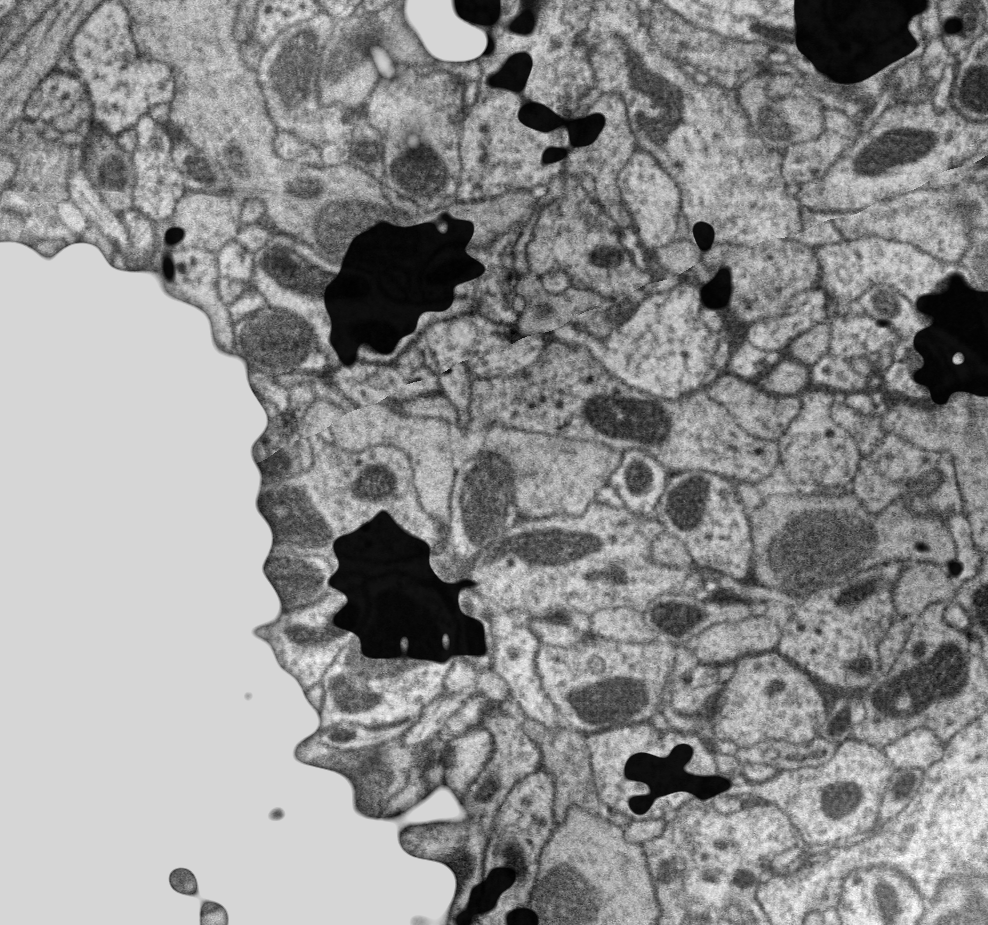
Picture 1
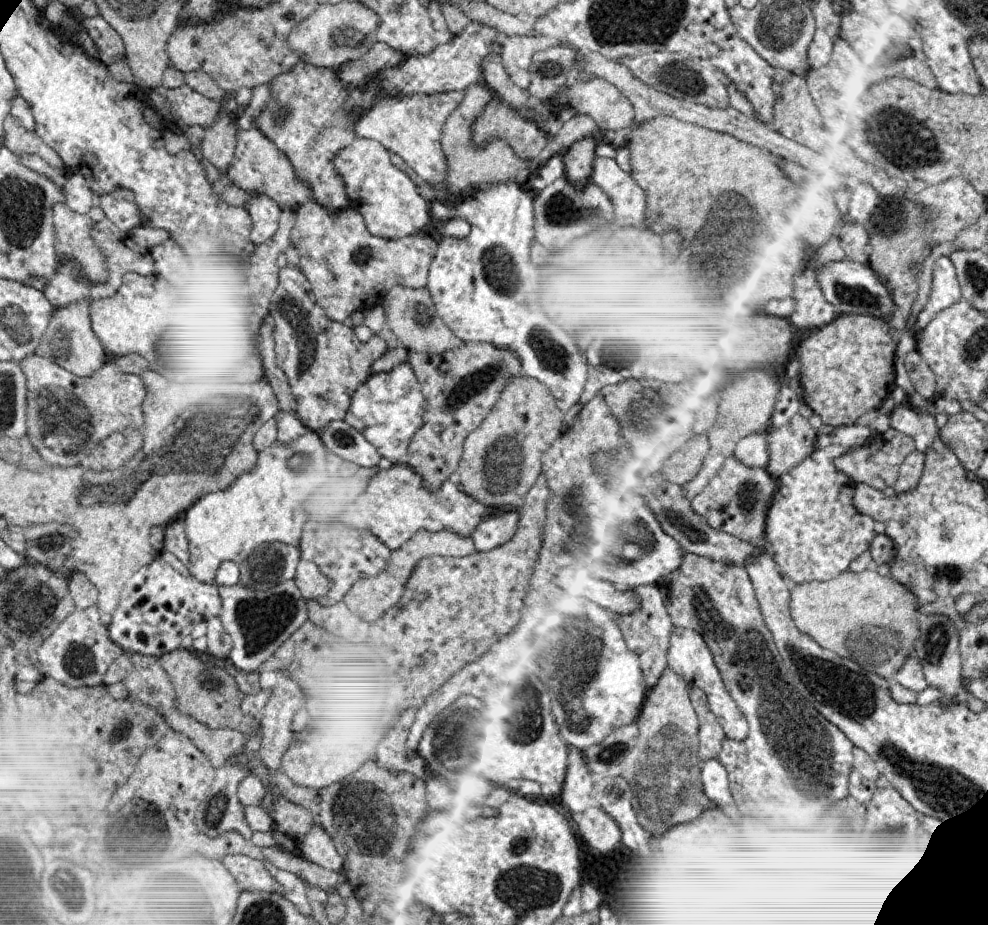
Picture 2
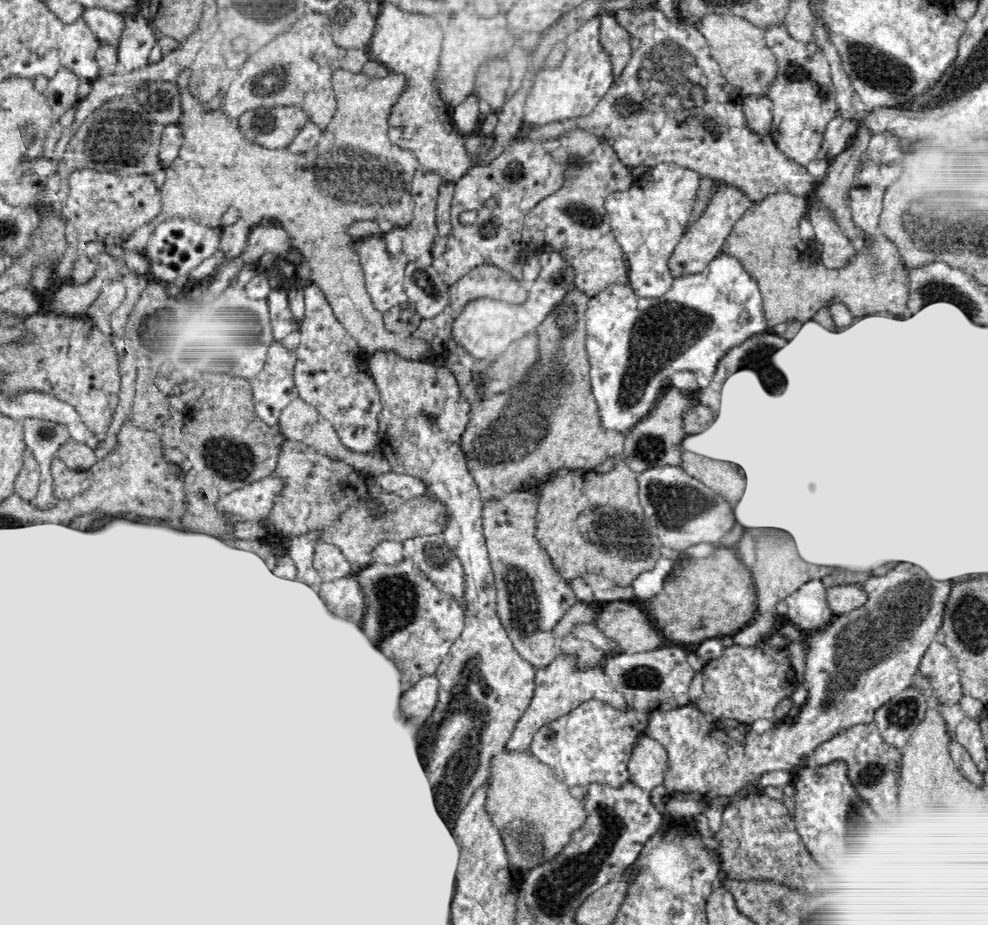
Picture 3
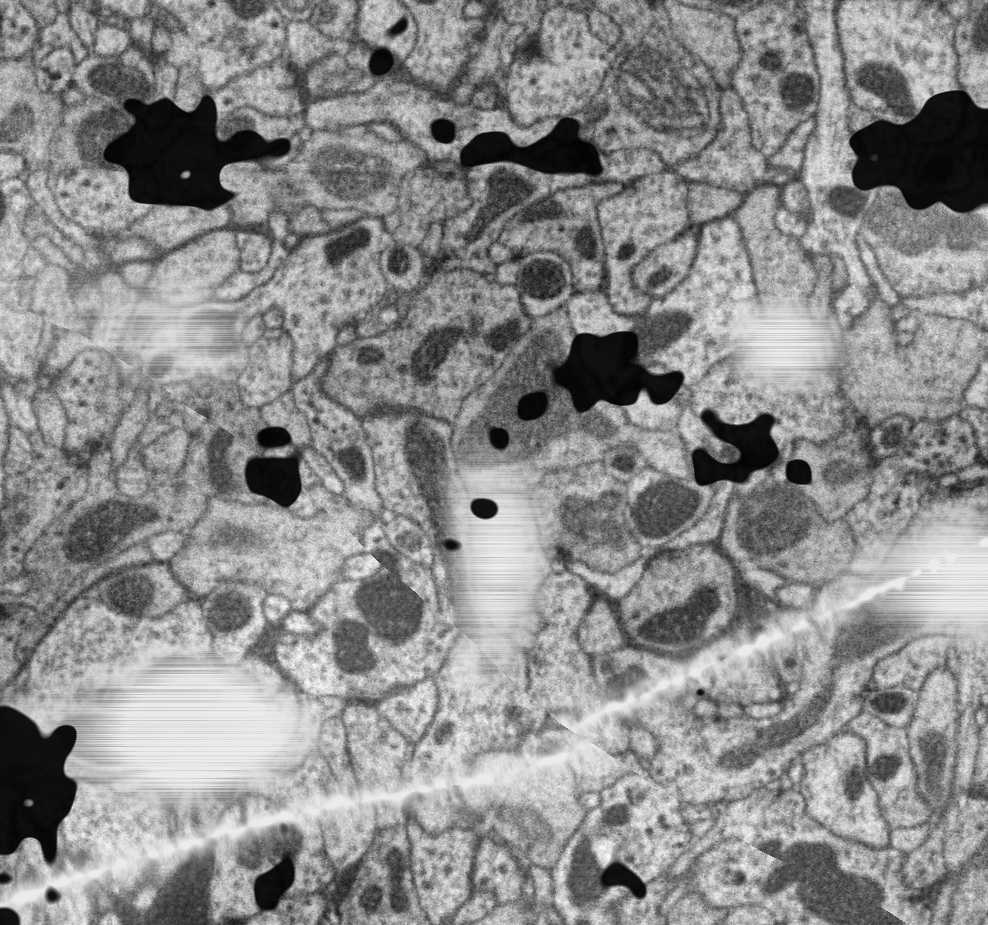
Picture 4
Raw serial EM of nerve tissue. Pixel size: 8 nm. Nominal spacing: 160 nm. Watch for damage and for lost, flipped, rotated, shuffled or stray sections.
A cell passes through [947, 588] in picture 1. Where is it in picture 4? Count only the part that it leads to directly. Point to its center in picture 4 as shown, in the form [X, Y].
[784, 531]

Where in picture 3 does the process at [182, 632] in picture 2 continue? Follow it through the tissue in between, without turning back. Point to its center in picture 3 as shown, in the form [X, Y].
[177, 246]

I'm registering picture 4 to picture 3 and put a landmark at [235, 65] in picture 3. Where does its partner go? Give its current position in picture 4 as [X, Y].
[221, 72]

